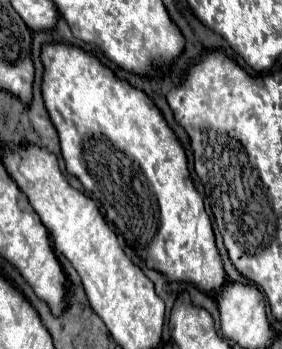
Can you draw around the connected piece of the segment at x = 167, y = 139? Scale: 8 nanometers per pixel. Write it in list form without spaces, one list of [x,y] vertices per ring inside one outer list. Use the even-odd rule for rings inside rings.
[[[45,44],[41,48],[41,62],[45,68],[41,82],[43,102],[53,126],[57,128],[67,172],[79,178],[83,188],[103,204],[107,218],[119,228],[125,242],[149,268],[165,274],[169,280],[189,282],[201,292],[217,294],[225,284],[225,272],[215,246],[211,220],[205,212],[203,198],[191,182],[185,152],[153,100],[129,82],[119,80],[95,54],[73,44]]]

